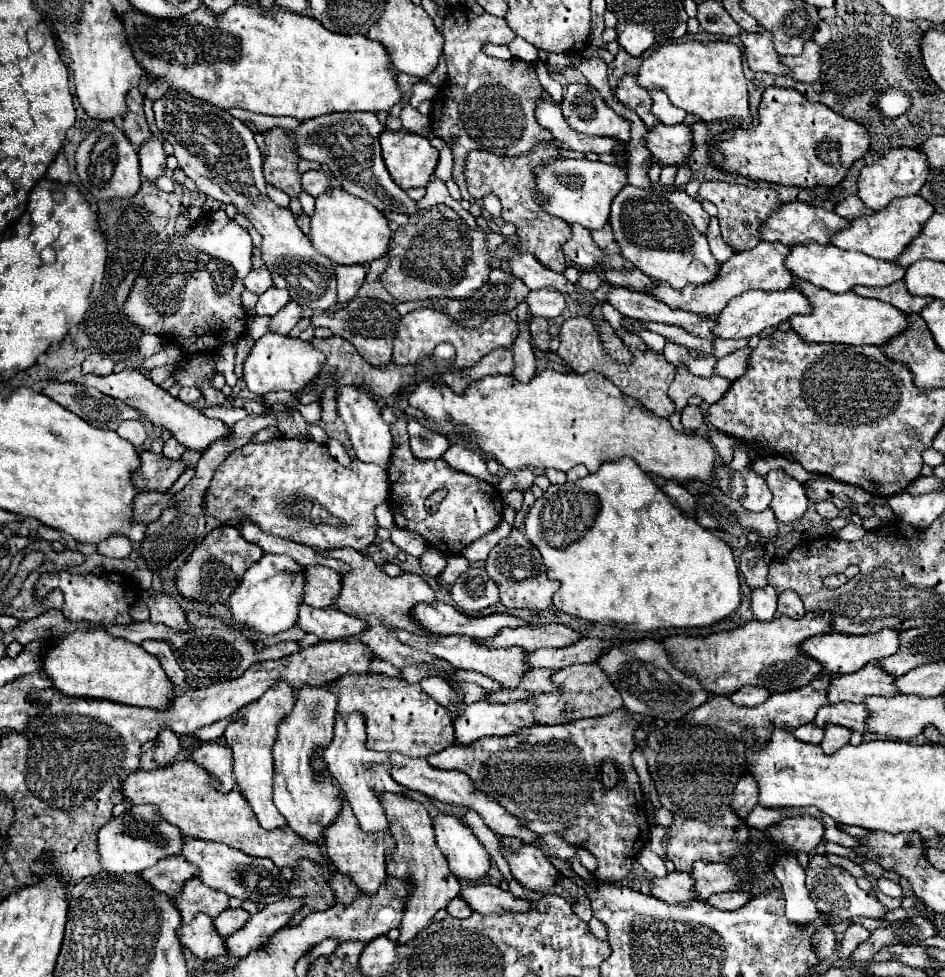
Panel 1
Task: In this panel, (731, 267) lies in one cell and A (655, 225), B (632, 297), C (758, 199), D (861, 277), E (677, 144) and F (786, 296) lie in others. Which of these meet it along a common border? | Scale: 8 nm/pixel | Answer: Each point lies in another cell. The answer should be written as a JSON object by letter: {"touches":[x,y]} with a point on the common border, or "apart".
{"A":{"touches":[689,283]},"B":{"touches":[678,309]},"C":{"touches":[749,249]},"D":{"touches":[786,266]},"E":"apart","F":{"touches":[750,290]}}

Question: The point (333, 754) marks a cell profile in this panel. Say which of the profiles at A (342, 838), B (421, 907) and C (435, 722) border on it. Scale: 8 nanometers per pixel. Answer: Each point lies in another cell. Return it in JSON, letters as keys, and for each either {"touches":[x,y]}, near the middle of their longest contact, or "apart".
{"A":{"touches":[357,819]},"B":{"touches":[382,806]},"C":{"touches":[365,731]}}

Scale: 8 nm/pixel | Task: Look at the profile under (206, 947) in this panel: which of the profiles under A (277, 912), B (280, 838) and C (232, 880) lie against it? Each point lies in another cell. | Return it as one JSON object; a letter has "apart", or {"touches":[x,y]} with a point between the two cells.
{"A":{"touches":[226,946]},"B":"apart","C":"apart"}

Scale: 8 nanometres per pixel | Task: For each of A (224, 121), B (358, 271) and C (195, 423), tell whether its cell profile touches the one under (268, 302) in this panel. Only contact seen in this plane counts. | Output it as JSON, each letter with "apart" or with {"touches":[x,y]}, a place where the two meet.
{"A":{"touches":[283,288]},"B":"apart","C":"apart"}

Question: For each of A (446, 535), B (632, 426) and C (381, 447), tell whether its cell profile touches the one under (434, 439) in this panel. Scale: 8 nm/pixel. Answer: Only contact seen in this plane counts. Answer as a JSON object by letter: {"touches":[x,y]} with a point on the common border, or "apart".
{"A":{"touches":[410,447]},"B":{"touches":[438,428]},"C":"apart"}

